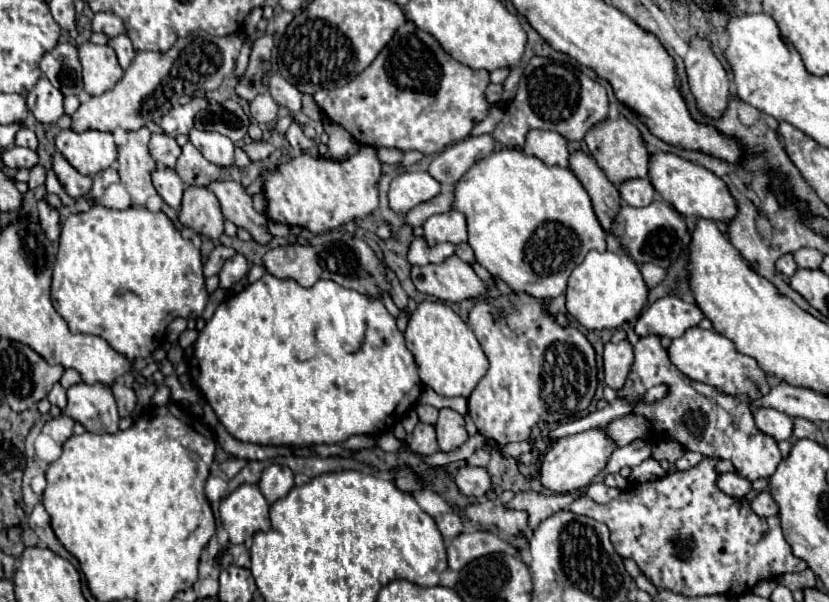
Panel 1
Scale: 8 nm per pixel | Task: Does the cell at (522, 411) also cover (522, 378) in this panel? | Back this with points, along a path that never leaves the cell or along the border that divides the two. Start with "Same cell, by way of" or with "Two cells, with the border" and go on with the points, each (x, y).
Same cell, by way of (528, 395)

